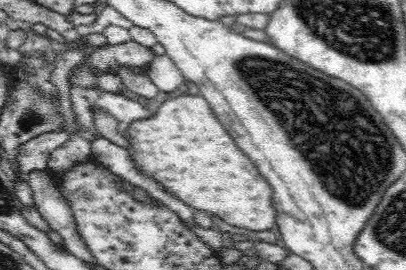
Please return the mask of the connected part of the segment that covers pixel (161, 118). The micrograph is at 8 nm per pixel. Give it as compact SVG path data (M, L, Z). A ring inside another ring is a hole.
M177 93L161 99L161 103L153 113L128 125L126 136L130 141L129 149L137 168L157 179L165 189L187 205L203 208L205 212L217 215L227 223L238 227L254 231L273 227L276 209L270 183L259 172L243 148L239 147L239 143L233 141L225 124L201 94Z

